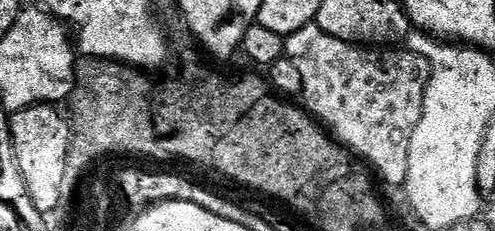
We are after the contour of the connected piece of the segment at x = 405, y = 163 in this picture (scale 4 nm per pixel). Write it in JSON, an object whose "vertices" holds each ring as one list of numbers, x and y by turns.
{"vertices":[[318,24,286,35,285,54,301,72,301,102,307,113,318,119,348,151,359,153,389,185,402,187,409,176,409,144,423,115,430,64,406,48,372,48,337,40,337,36,329,36]]}

